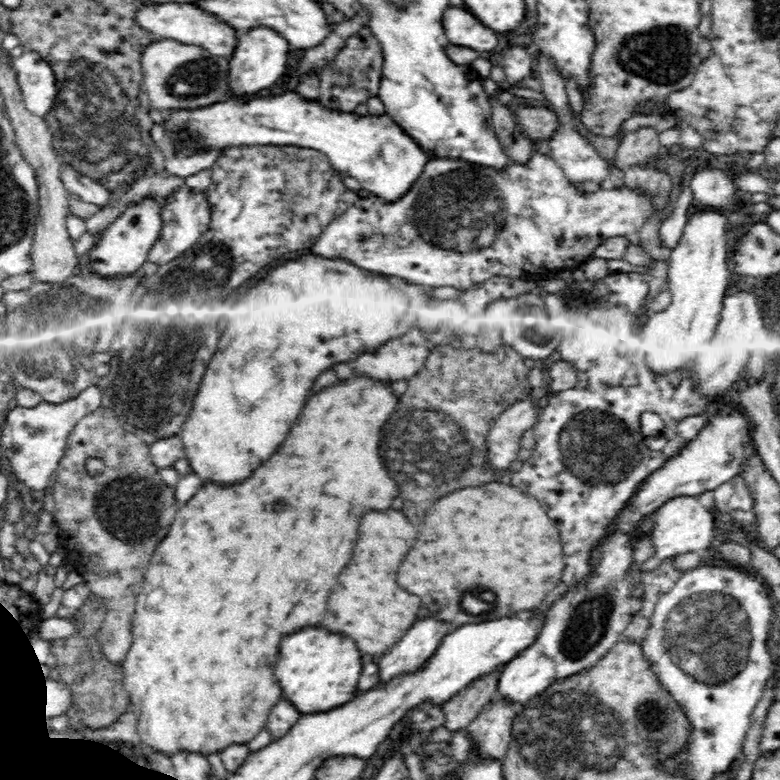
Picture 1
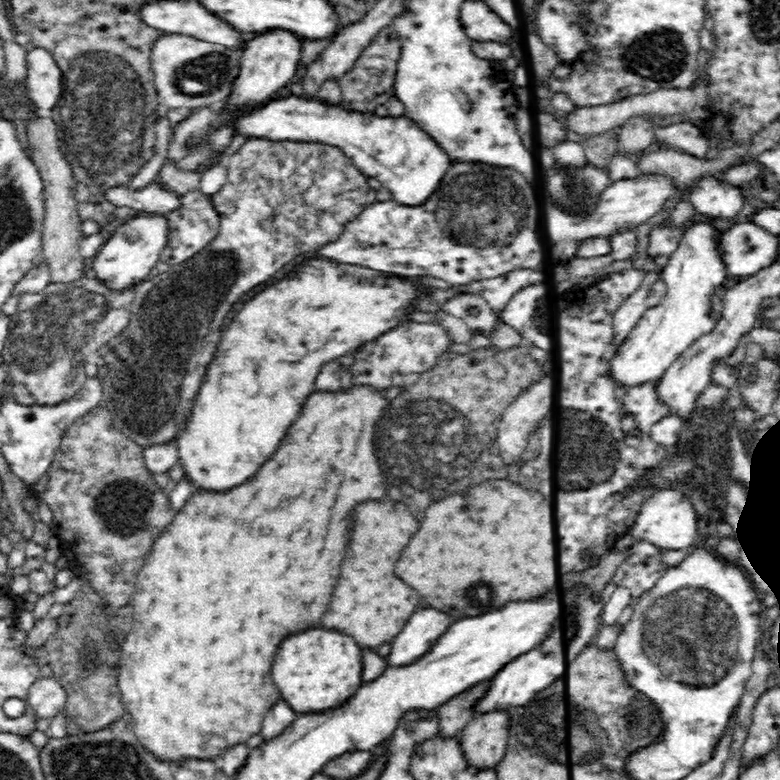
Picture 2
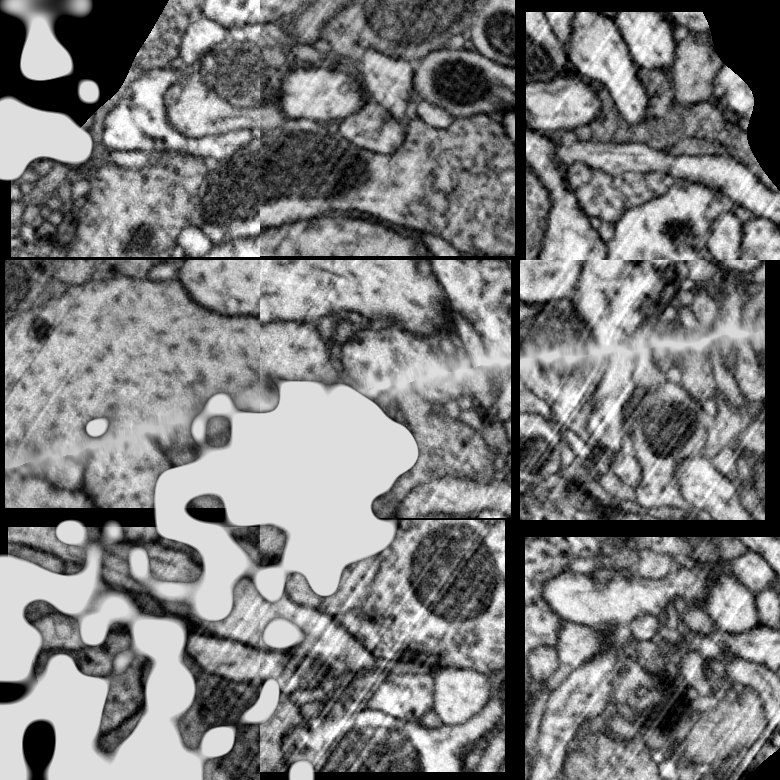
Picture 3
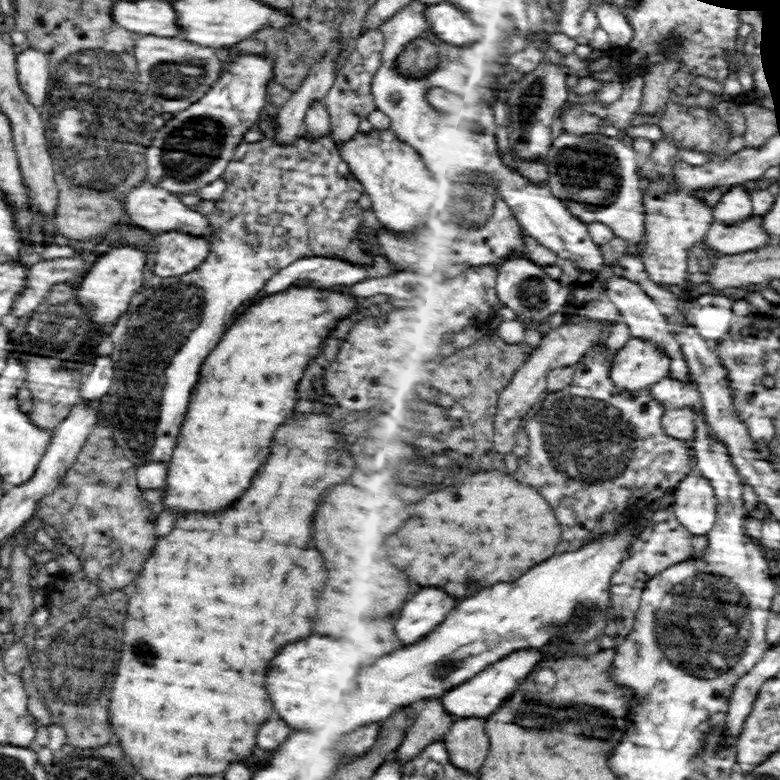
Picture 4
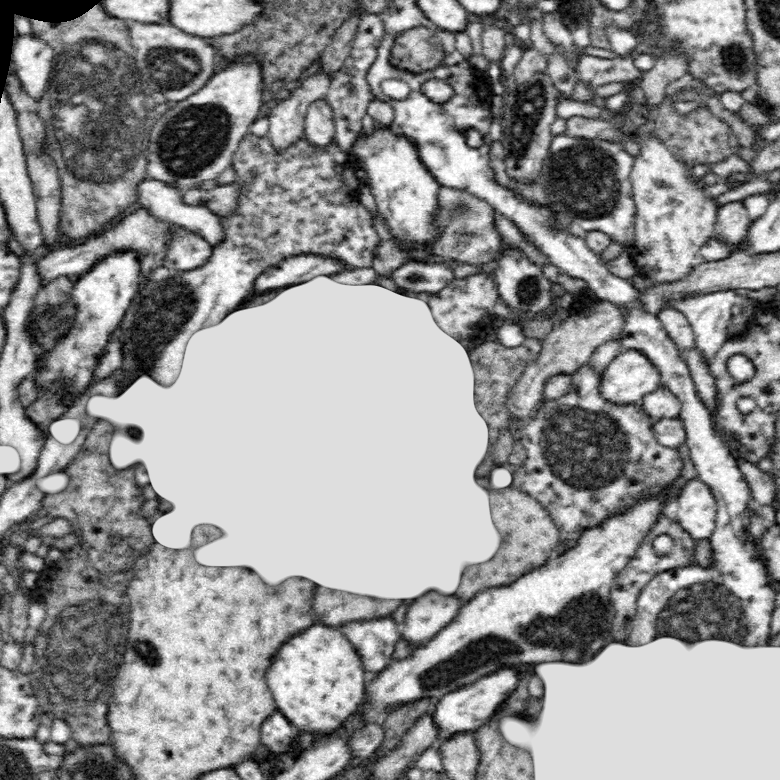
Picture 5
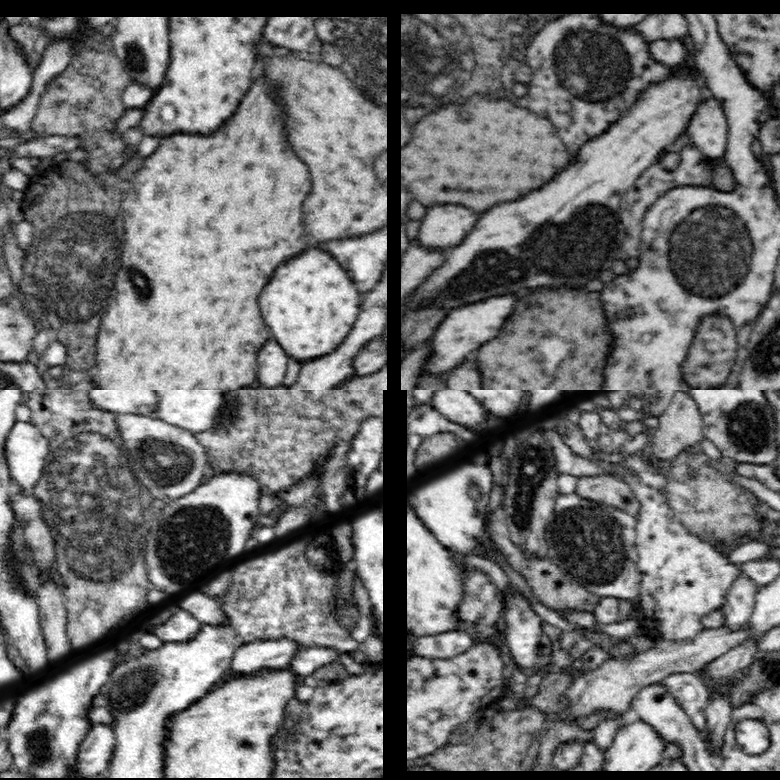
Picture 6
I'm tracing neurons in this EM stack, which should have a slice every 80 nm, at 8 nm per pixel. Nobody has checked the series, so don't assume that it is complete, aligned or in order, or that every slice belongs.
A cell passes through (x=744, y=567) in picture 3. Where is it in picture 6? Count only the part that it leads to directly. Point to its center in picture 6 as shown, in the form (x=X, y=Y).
(x=740, y=600)

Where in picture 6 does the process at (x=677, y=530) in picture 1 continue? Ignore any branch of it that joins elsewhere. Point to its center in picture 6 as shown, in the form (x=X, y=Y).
(x=709, y=132)

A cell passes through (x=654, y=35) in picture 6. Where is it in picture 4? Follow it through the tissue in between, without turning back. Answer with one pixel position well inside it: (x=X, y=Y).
(x=671, y=392)

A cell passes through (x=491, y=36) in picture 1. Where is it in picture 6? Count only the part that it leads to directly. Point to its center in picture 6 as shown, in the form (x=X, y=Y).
(x=456, y=405)

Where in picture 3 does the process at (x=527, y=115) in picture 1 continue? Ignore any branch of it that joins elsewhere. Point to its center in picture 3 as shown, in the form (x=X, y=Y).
(x=697, y=380)

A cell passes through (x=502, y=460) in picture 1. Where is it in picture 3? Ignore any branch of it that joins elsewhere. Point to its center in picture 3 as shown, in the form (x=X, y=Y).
(x=461, y=498)

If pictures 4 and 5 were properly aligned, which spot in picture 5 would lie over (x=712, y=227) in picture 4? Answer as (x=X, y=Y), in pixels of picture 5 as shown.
(x=710, y=235)

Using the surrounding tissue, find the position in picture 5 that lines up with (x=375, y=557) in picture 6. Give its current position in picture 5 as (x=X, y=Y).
(x=392, y=188)

